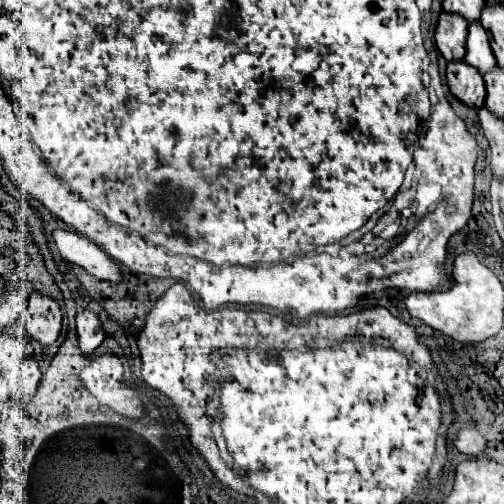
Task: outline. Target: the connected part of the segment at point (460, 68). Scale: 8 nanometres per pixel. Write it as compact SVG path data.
M450 62L446 78L450 92L468 108L480 110L484 106L486 90L484 78L478 74L478 70L472 70L466 62Z

